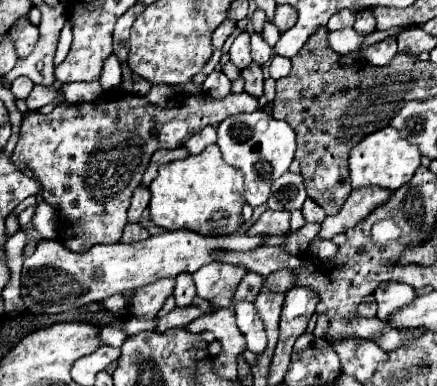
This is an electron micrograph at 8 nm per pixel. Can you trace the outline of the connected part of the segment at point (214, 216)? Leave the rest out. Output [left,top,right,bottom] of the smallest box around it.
[150,144,244,236]

